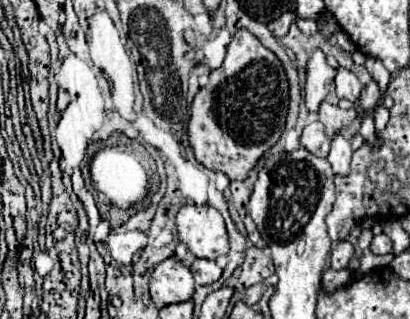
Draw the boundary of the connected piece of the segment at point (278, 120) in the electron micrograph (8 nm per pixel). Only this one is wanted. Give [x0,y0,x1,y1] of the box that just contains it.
[187,29,289,181]

